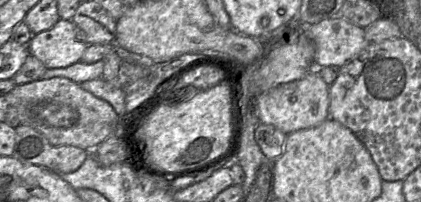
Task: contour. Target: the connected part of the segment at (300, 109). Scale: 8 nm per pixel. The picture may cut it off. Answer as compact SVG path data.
M317 68L298 80L280 84L259 94L254 100L259 122L273 125L285 134L312 128L324 122L329 118L329 104L329 86L319 75Z

